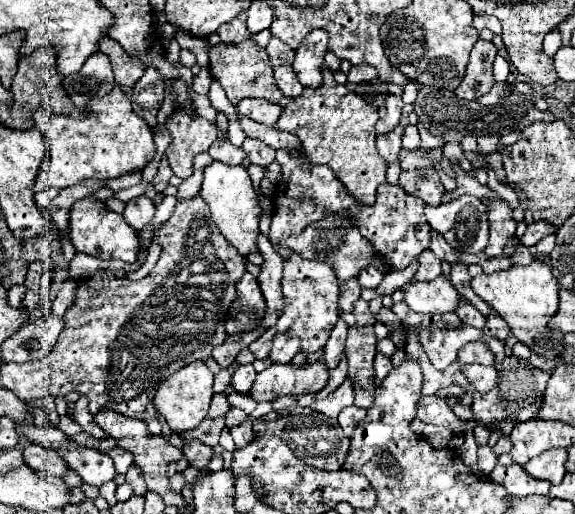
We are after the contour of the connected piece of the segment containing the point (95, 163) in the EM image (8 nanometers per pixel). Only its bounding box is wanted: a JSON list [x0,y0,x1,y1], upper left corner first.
[33,87,155,191]

